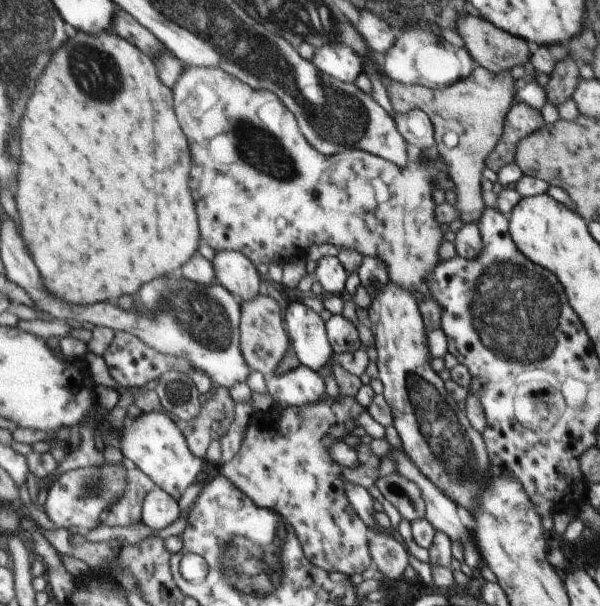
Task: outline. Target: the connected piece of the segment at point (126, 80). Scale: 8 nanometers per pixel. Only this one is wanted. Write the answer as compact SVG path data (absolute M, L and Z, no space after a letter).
M70 31L68 41L60 47L41 75L35 93L21 119L21 167L18 173L16 204L22 224L24 243L33 256L46 288L57 299L79 305L93 305L99 302L117 301L121 295L136 297L141 286L154 279L163 280L180 274L182 267L196 253L202 235L196 214L196 205L189 189L189 171L192 169L192 155L189 155L188 139L178 122L174 110L173 90L159 79L157 65L138 47L113 32L86 34Z

